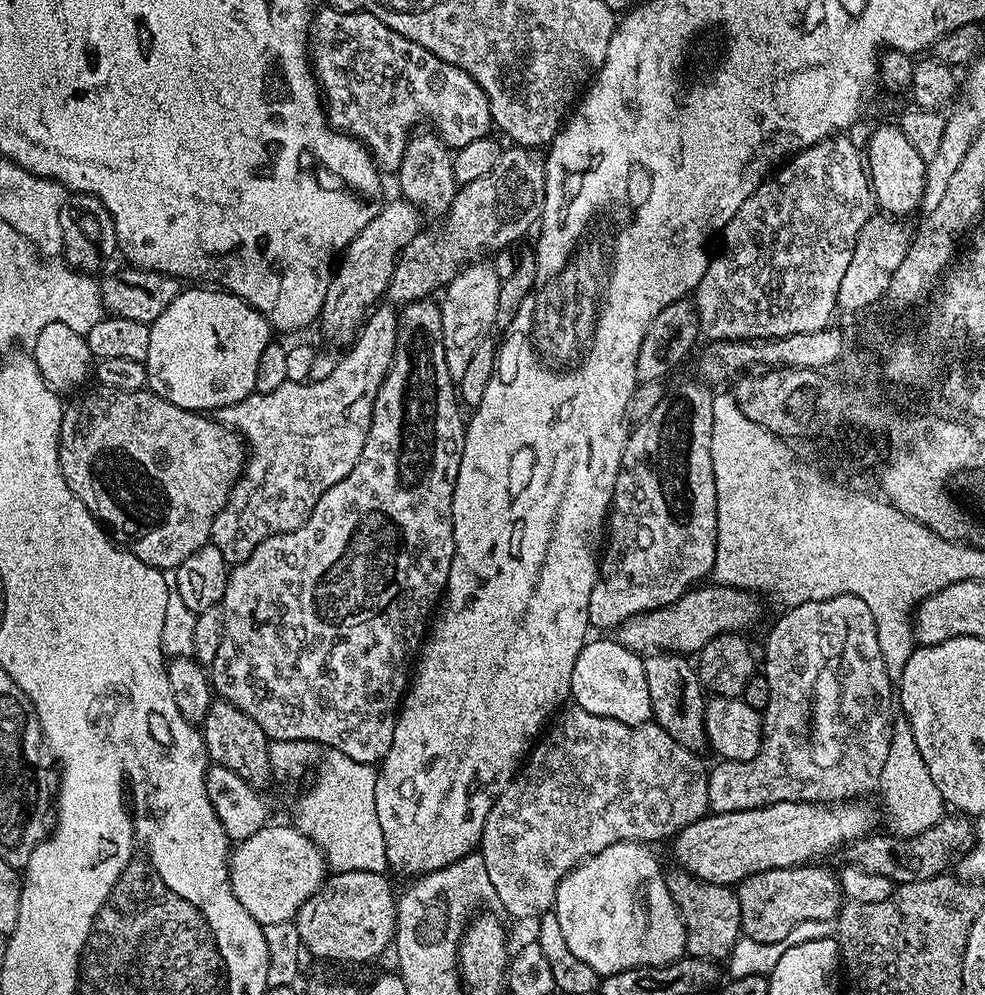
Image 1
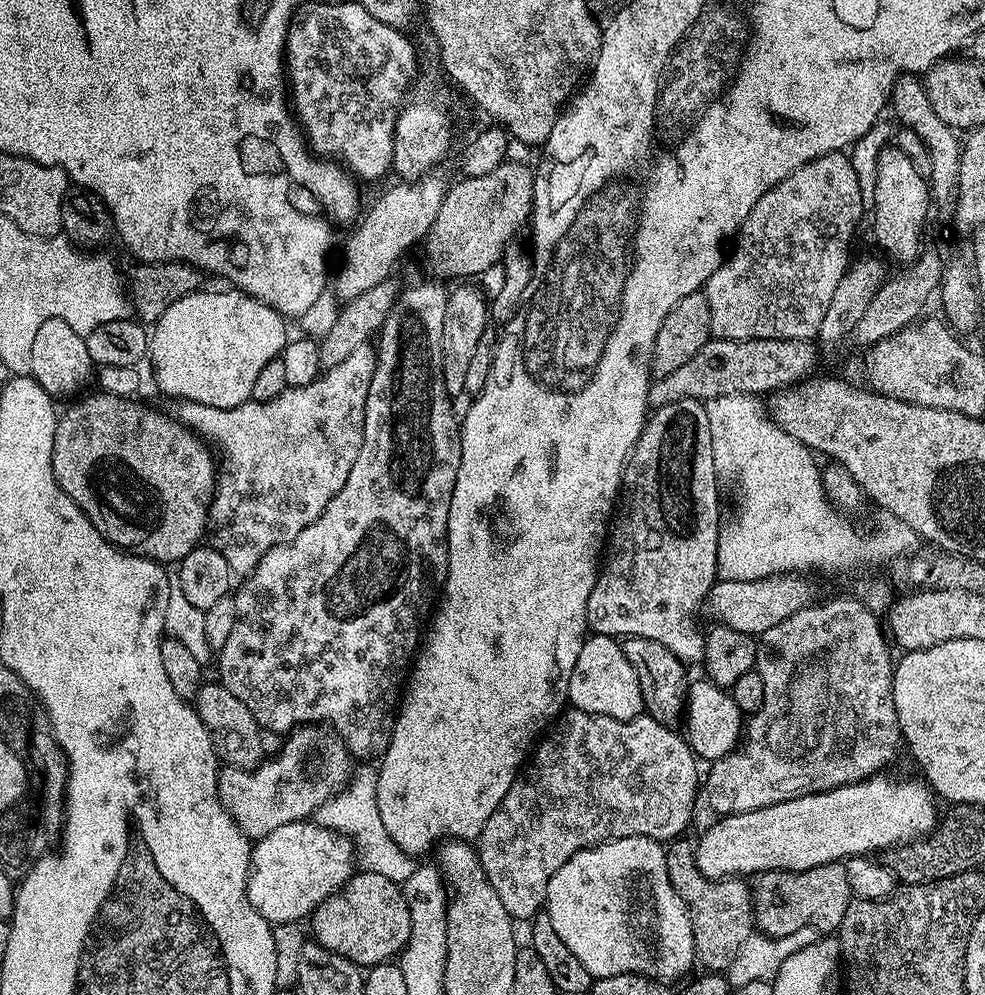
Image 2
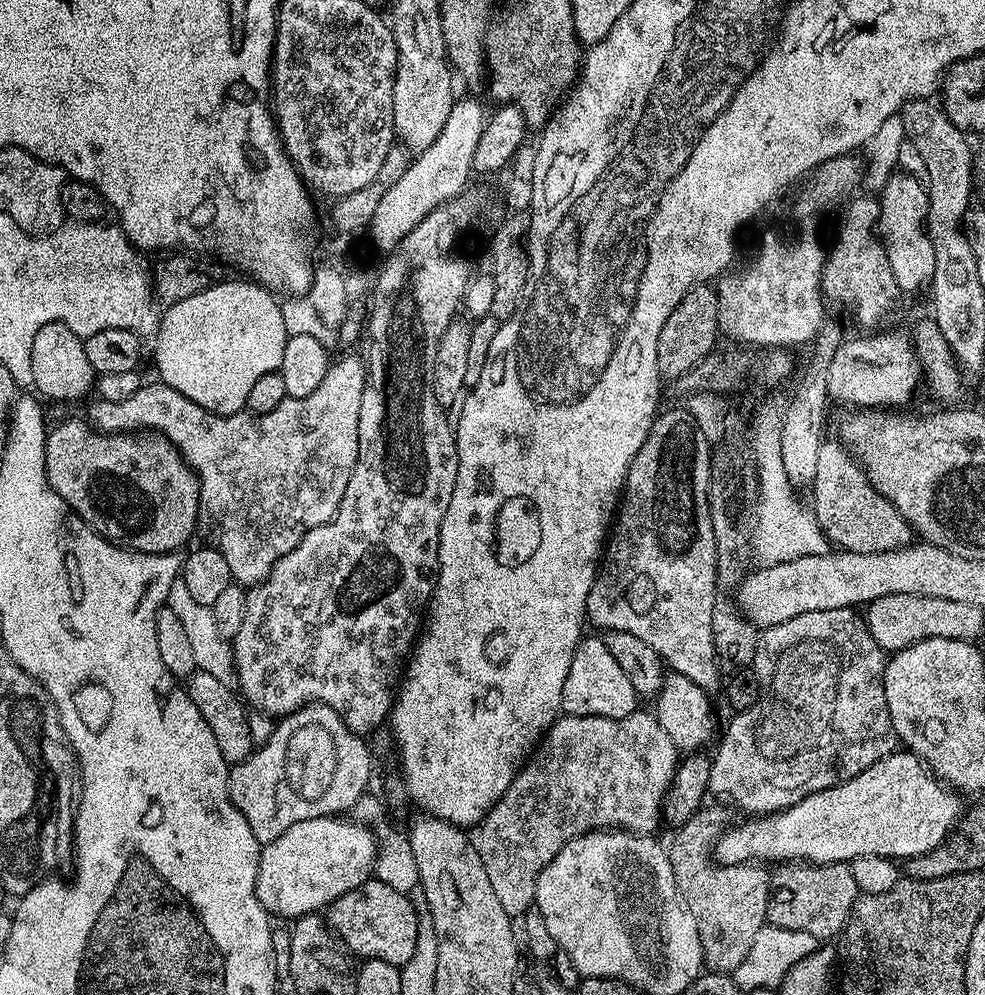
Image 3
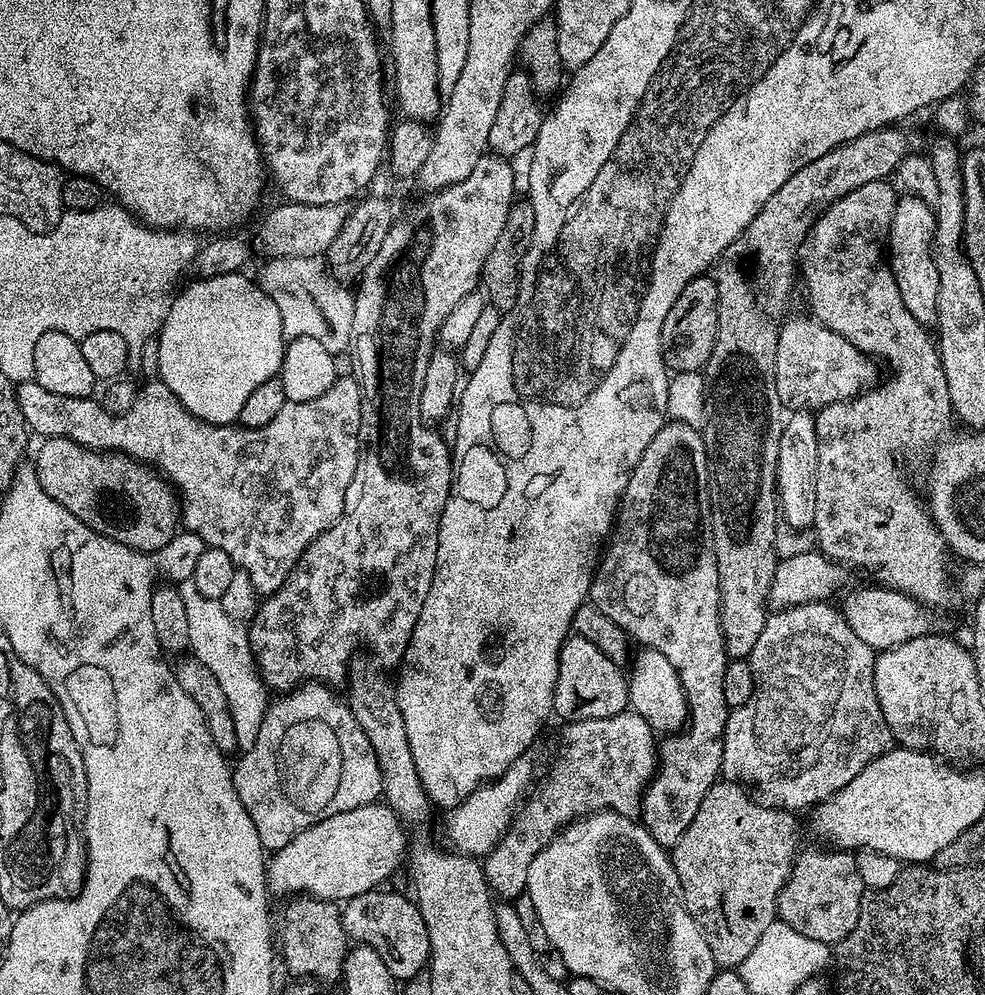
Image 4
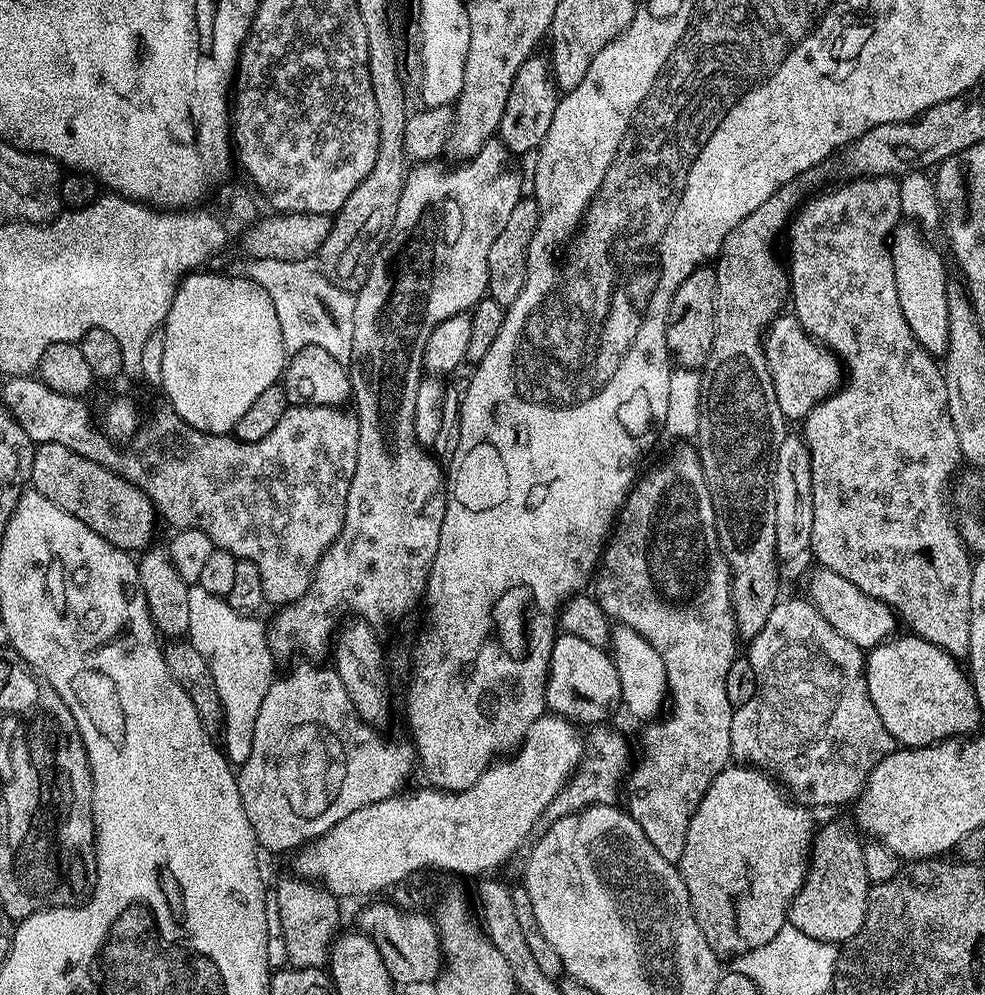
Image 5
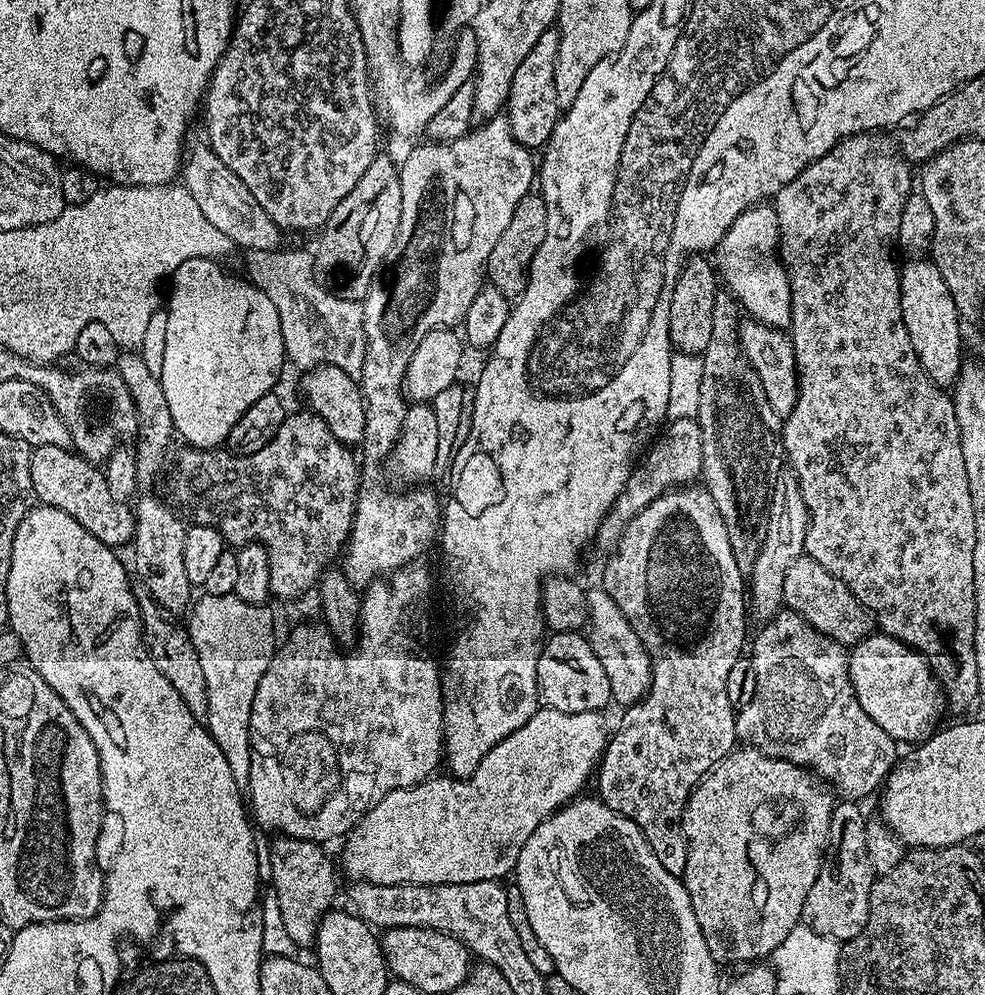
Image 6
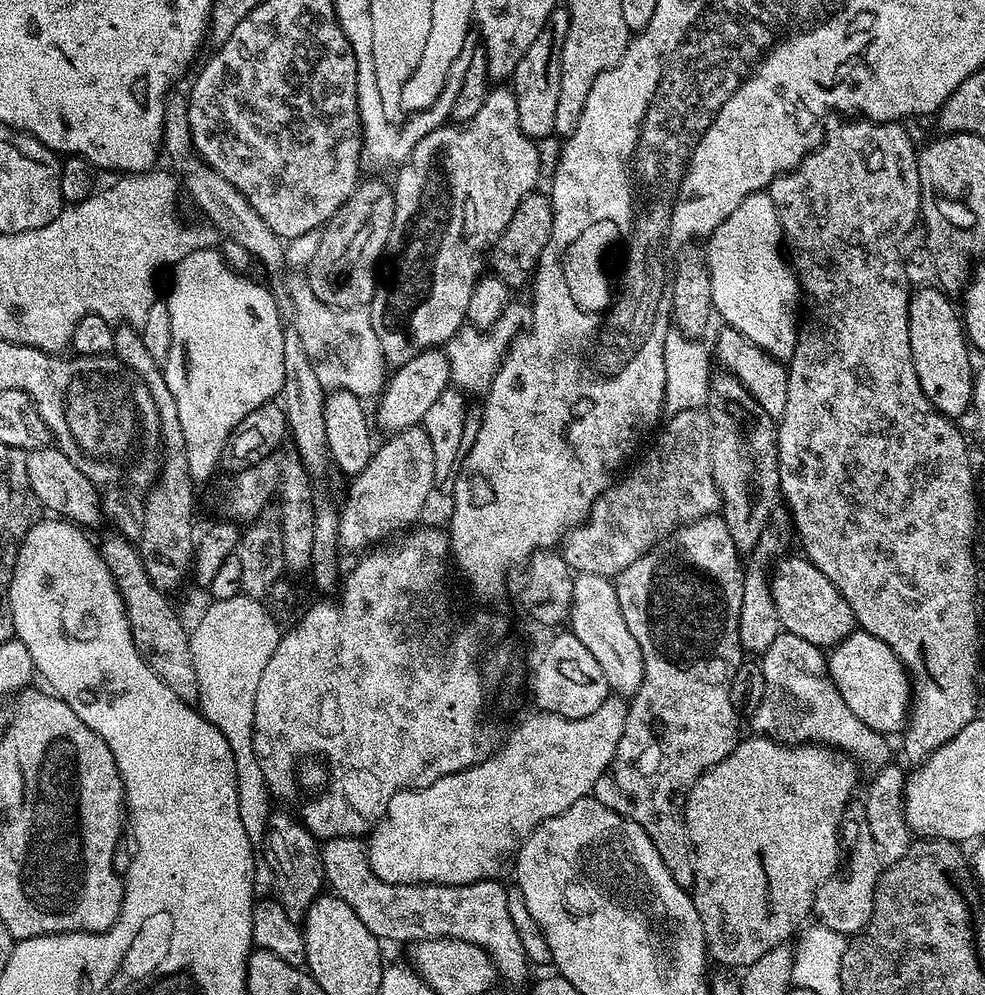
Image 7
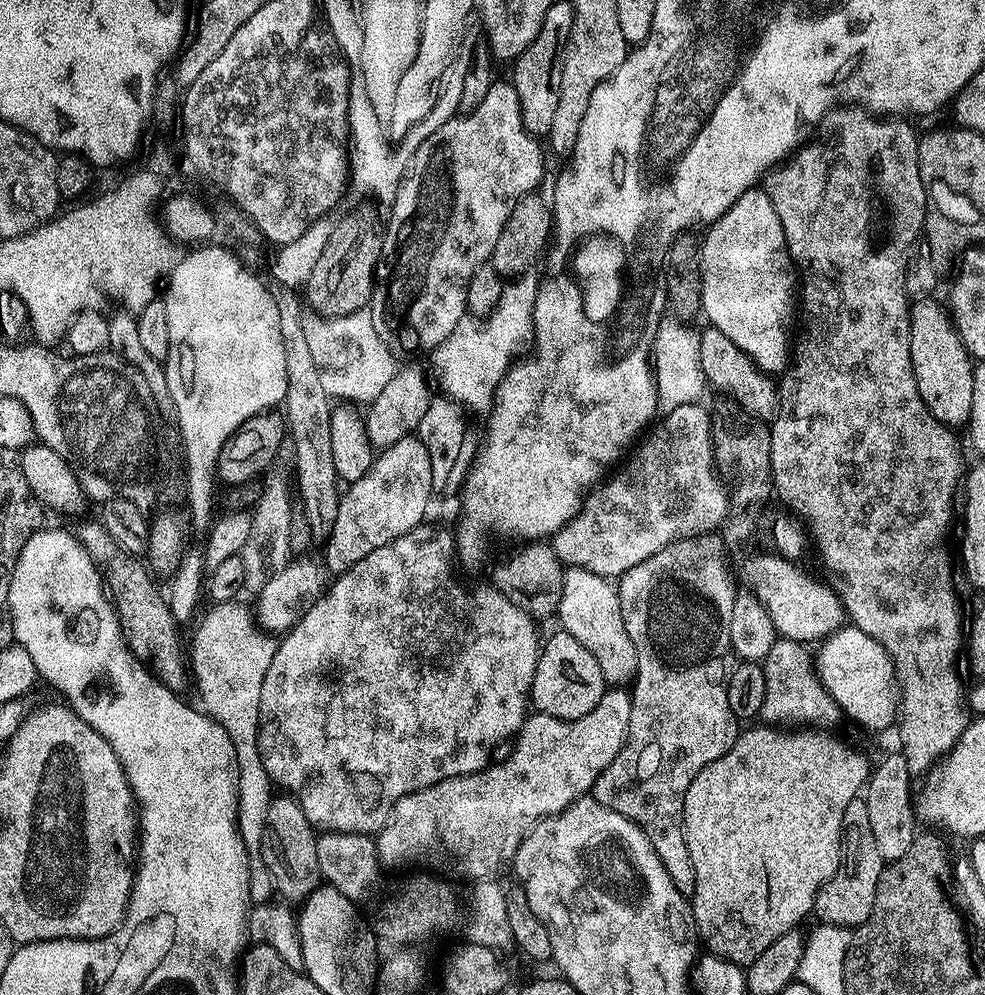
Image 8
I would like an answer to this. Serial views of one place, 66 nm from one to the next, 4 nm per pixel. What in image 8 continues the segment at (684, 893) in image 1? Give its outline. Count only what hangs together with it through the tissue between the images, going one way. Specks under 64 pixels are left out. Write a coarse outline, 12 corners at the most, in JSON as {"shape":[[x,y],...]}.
{"shape":[[745,727],[690,782],[690,903],[741,966],[813,915],[867,754]]}

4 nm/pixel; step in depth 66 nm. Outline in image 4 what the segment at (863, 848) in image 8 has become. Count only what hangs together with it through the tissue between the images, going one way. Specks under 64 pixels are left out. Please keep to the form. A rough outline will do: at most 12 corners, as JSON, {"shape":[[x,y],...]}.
{"shape":[[848,850],[799,853],[776,914],[835,946],[866,891]]}

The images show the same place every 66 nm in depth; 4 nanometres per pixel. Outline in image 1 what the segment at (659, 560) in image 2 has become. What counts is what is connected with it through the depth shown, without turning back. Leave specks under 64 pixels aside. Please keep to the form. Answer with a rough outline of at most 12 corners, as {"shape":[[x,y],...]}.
{"shape":[[713,393],[629,431],[590,590],[615,629],[714,566]]}

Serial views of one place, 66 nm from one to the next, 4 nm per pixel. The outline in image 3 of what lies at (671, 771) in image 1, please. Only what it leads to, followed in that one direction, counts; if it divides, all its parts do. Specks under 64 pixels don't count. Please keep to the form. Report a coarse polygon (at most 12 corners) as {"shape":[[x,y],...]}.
{"shape":[[651,711],[557,716],[474,836],[510,917],[587,832],[655,833]]}

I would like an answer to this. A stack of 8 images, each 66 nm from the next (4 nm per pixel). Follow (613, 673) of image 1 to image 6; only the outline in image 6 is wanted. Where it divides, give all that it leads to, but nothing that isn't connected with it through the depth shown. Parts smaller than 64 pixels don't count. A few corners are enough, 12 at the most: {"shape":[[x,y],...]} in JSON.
{"shape":[[552,632],[536,669],[539,699],[563,712],[612,700],[580,632]]}

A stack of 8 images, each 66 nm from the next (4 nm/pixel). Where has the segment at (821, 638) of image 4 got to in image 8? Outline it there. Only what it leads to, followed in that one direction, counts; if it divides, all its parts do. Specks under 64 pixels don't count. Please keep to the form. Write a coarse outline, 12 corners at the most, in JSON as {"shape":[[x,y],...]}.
{"shape":[[777,639],[762,661],[760,716],[784,726],[841,719],[805,645]]}

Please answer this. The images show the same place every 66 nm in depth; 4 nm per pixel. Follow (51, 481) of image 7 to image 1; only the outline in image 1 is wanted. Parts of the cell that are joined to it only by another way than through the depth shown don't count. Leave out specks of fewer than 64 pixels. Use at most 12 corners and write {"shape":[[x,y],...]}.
{"shape":[[140,393],[73,399],[70,490],[175,570],[245,463],[235,428]]}

